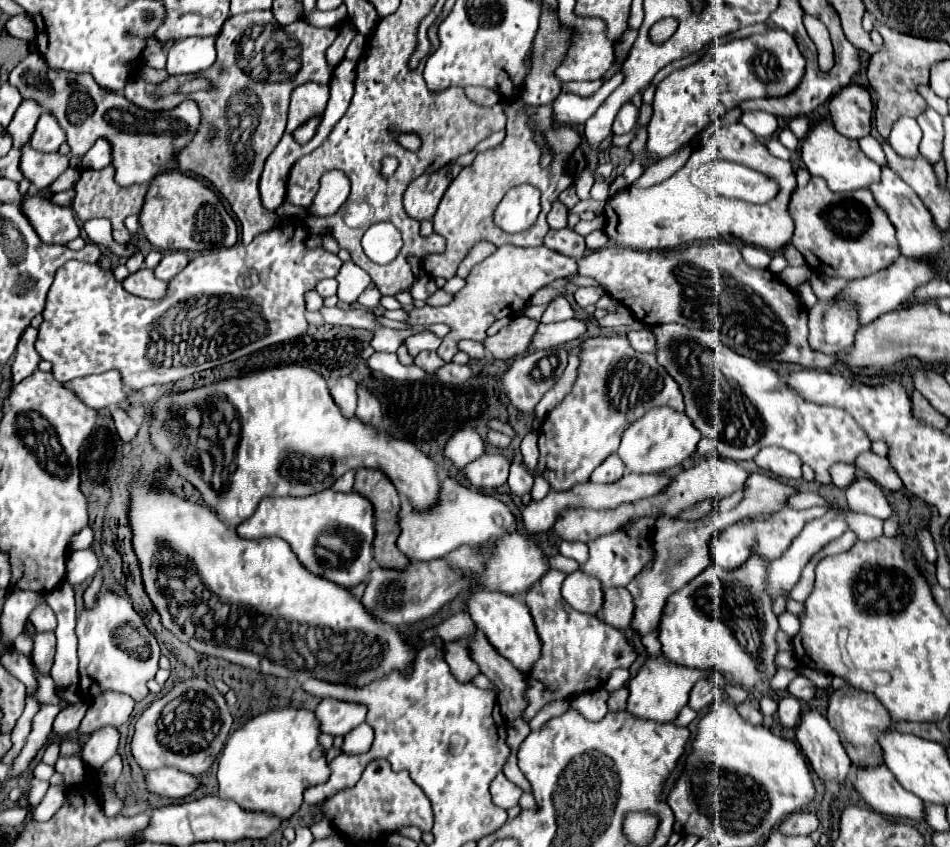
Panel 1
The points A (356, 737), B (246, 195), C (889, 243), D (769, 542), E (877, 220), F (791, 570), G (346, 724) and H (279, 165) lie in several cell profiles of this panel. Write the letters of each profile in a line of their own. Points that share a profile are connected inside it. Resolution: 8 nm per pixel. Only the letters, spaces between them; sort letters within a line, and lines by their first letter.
A
B
C E
D
F
G
H

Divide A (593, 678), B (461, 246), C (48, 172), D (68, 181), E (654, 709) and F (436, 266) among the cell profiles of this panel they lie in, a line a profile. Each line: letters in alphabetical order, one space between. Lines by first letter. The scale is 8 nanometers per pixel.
A
B F
C
D
E

